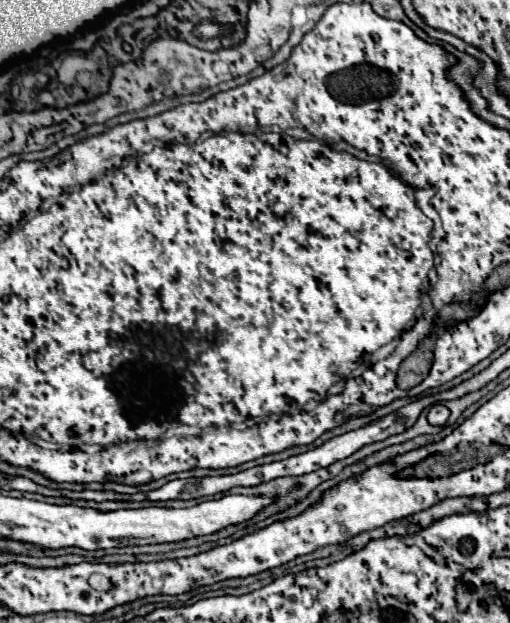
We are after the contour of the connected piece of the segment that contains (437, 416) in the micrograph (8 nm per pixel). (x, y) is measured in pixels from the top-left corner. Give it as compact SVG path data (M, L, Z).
M434 404L428 412L428 422L434 426L444 426L448 416L450 416L450 410L444 404Z

